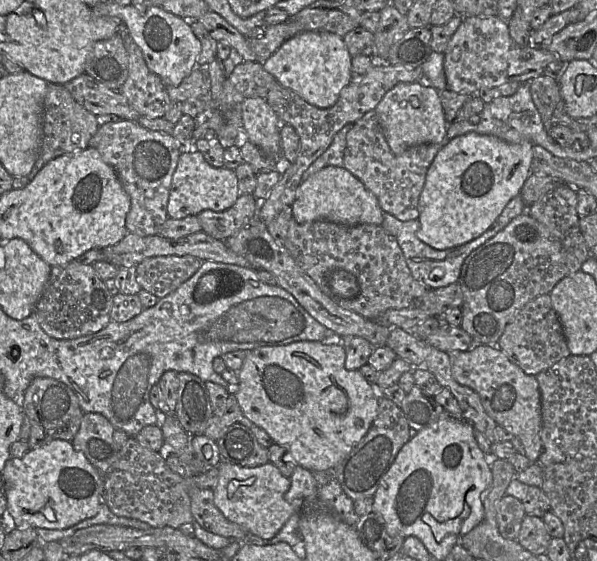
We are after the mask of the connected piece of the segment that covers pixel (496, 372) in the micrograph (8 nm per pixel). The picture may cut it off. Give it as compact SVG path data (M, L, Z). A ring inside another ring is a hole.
M474 345L471 350L465 352L446 352L446 353L453 353L452 373L456 381L459 384L463 386L467 386L468 388L475 391L480 397L485 412L495 421L495 423L498 426L505 428L509 433L511 433L514 437L517 437L521 441L524 448L524 455L530 460L531 463L537 462L542 449L542 443L540 438L542 416L541 416L541 395L540 395L539 384L536 377L534 375L526 374L521 368L513 364L508 359L508 357L498 348L498 346Z

